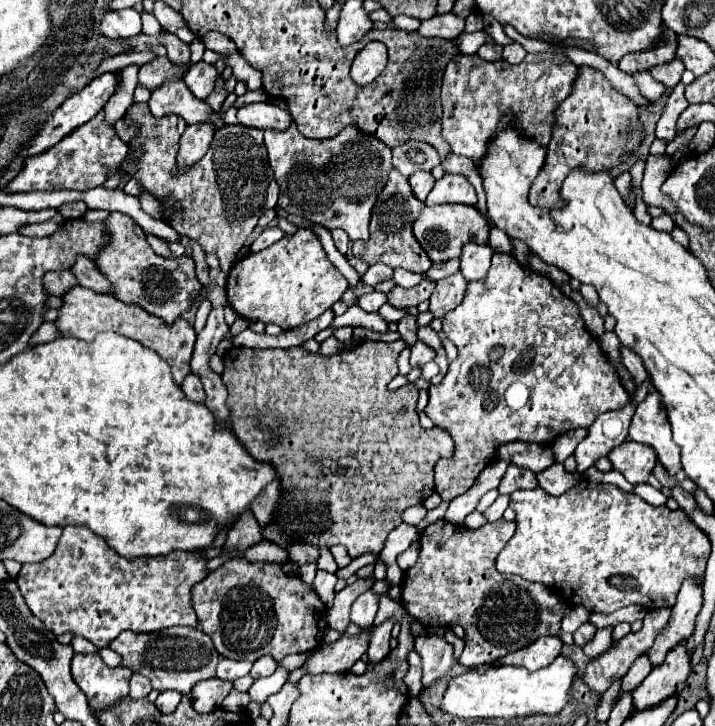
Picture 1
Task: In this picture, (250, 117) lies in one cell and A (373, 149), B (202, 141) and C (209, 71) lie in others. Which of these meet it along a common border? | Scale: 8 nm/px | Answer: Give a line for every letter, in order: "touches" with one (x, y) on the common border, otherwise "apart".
A: touches (279, 128)
B: apart
C: apart

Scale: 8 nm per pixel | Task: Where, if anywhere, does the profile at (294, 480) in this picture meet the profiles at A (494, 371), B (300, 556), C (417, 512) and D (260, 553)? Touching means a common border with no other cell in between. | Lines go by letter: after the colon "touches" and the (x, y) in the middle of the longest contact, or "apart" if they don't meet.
A: touches (443, 458)
B: touches (304, 540)
C: touches (408, 508)
D: touches (274, 543)

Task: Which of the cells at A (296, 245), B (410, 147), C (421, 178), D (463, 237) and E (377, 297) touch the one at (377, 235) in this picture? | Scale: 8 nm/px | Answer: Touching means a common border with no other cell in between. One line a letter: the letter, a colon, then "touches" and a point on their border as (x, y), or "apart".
A: apart
B: touches (400, 172)
C: touches (413, 192)
D: touches (418, 240)
E: apart

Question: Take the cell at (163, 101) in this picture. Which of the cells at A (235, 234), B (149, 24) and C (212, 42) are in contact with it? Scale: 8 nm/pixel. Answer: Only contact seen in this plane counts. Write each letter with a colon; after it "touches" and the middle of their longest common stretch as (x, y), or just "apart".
A: touches (165, 114)
B: apart
C: apart

